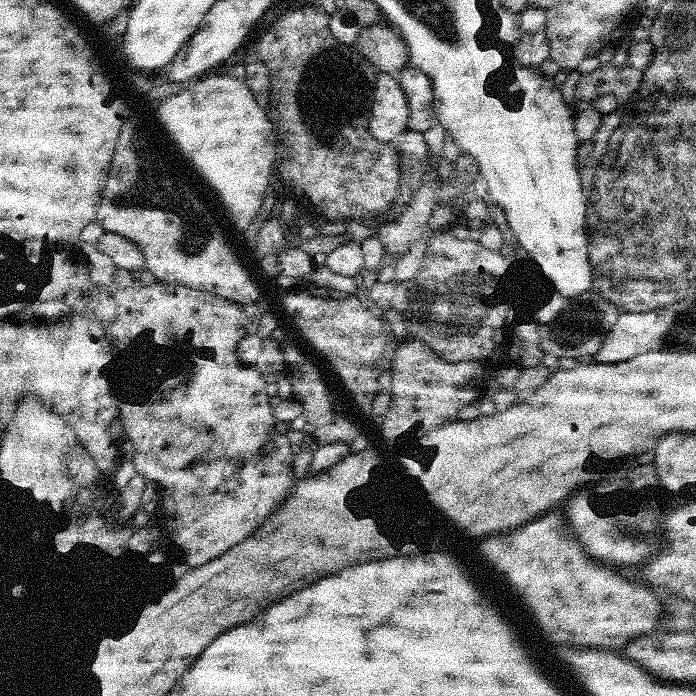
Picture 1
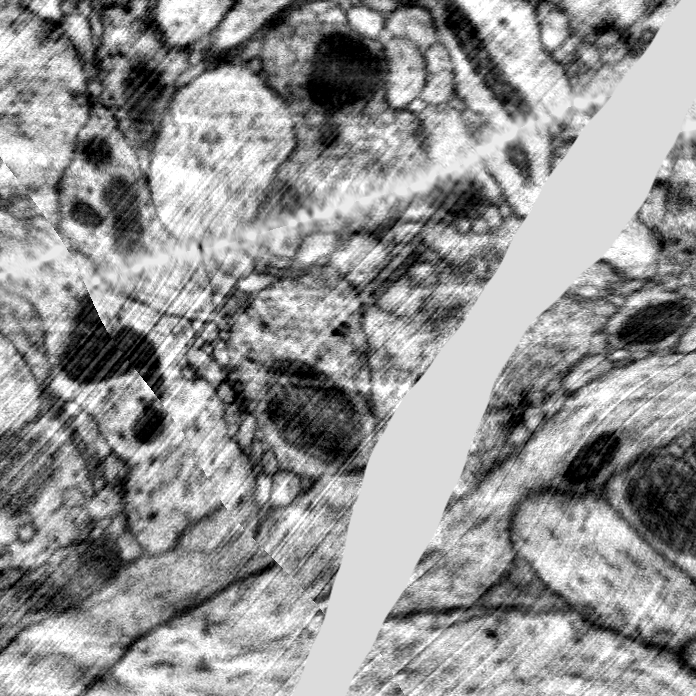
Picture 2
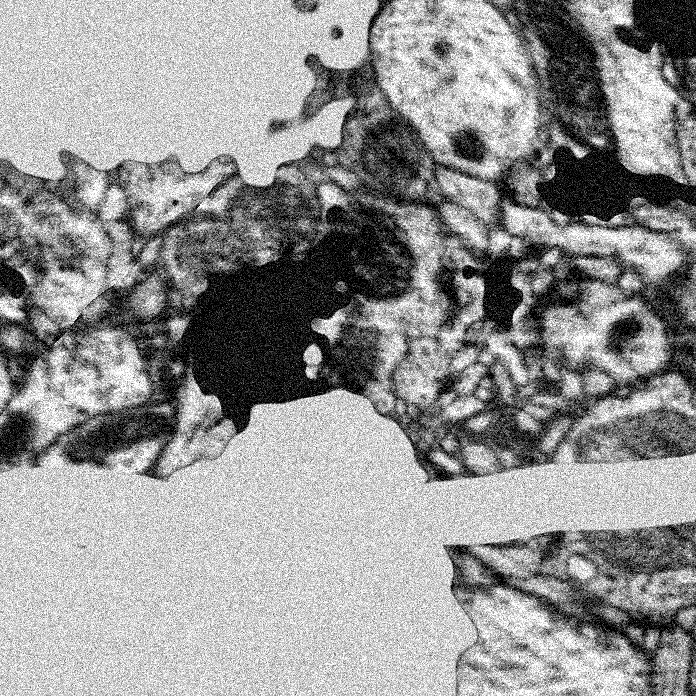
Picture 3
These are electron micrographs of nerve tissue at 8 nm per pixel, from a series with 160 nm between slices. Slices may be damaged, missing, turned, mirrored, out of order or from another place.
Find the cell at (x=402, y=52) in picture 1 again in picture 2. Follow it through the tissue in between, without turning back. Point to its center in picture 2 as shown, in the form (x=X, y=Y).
(x=411, y=22)

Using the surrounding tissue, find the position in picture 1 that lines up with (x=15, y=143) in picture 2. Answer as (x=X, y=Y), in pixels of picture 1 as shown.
(x=42, y=125)

